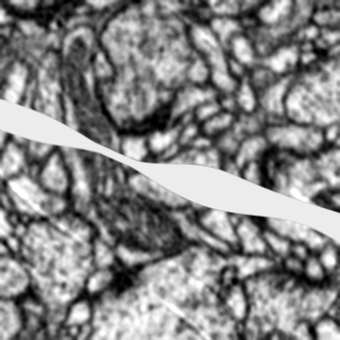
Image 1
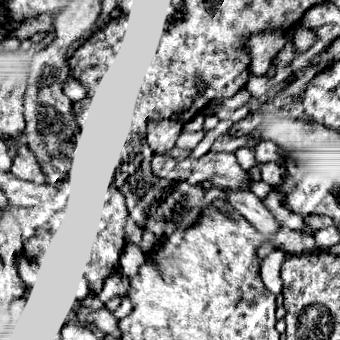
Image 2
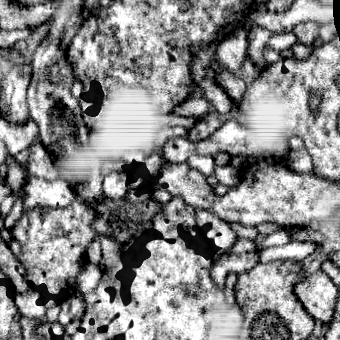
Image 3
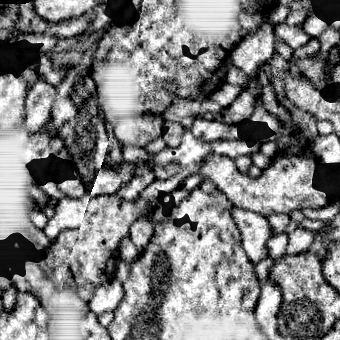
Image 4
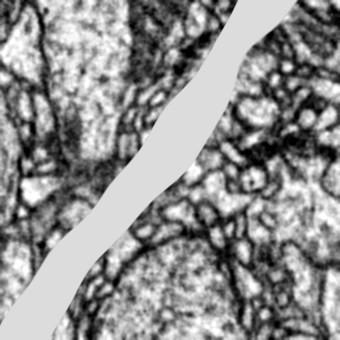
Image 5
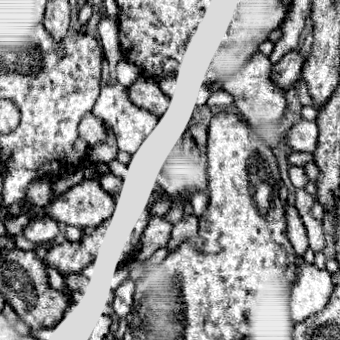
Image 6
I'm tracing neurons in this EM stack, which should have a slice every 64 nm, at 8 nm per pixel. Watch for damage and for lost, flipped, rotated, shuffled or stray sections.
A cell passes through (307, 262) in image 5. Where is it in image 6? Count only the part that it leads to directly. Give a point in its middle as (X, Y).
(57, 20)

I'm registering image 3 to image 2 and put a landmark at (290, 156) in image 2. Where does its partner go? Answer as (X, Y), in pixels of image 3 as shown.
(242, 164)

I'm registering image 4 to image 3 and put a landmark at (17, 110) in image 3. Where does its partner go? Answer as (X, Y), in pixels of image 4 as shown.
(38, 131)

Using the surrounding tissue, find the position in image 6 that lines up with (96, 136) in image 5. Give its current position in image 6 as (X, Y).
(232, 185)

